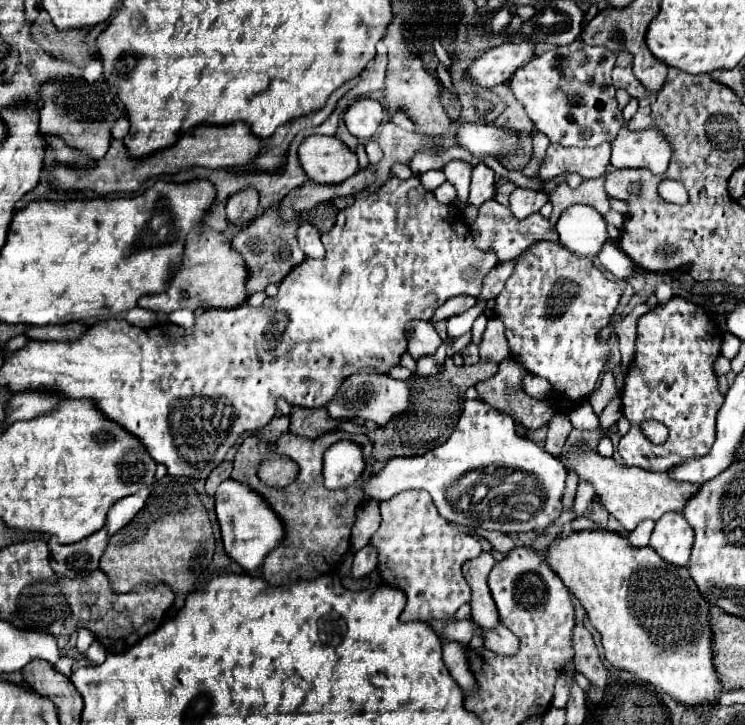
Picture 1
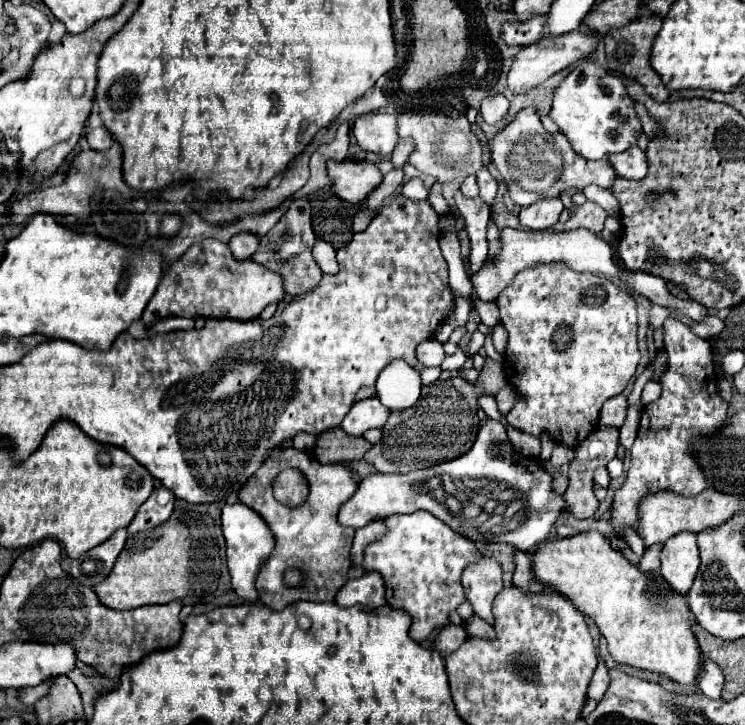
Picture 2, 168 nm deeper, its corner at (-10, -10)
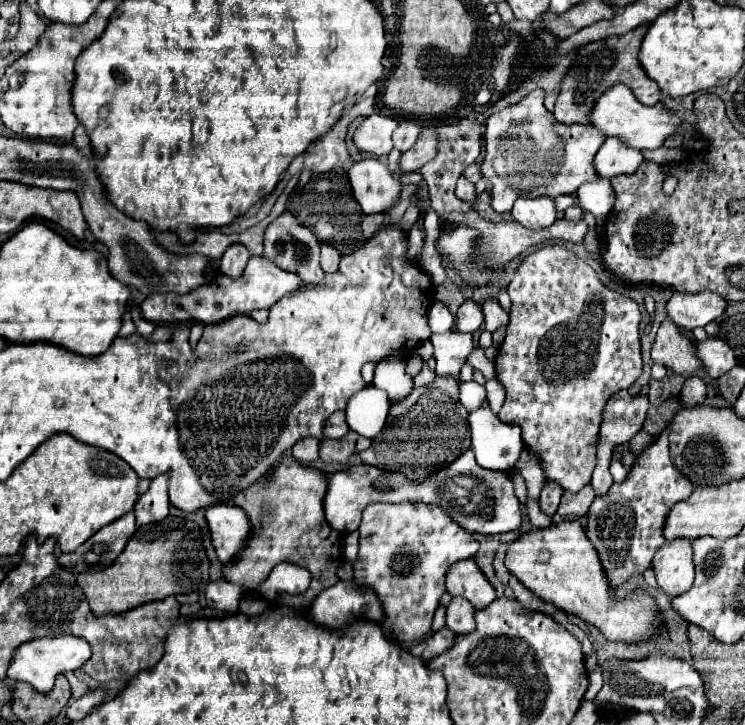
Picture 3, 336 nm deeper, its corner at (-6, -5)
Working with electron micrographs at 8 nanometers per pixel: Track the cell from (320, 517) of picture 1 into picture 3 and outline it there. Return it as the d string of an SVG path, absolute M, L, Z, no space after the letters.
M283 456L263 478L235 496L235 506L243 508L251 520L251 540L235 562L223 566L223 576L247 590L257 590L279 562L293 562L311 572L313 580L305 602L311 606L321 590L337 584L337 566L343 562L341 534L333 530L323 514L329 476L317 468L303 466L293 456Z

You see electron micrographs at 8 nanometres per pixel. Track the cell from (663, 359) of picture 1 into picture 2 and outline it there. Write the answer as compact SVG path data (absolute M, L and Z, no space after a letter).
M667 319L663 325L665 351L671 367L661 377L663 393L655 403L643 407L639 433L631 447L631 467L623 487L615 493L611 505L611 525L619 539L623 527L637 527L639 501L657 491L673 491L693 497L707 489L707 479L691 453L691 439L719 429L727 419L727 401L717 393L717 377L713 367L713 351L707 339L697 337L687 325L677 319Z

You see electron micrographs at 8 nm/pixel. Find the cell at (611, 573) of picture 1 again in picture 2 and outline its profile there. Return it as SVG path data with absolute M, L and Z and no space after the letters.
M583 531L573 537L555 539L541 543L533 553L535 579L543 585L551 587L555 593L569 597L573 605L587 617L595 621L601 635L607 639L609 653L617 663L625 663L631 667L655 671L667 675L679 685L695 685L697 673L701 667L701 651L697 639L691 631L693 615L687 607L687 597L673 593L665 579L659 573L641 573L637 565L631 565L621 551L613 549L609 539L605 539L599 531Z

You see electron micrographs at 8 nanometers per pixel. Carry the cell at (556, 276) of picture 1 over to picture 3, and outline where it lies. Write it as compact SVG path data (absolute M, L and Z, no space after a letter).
M545 246L537 252L531 252L529 256L525 256L519 264L519 268L515 270L515 276L511 280L511 284L507 286L507 292L511 296L511 310L509 310L509 326L505 332L505 340L499 346L499 354L495 358L495 370L497 370L497 380L503 384L503 388L507 390L507 400L501 408L501 412L497 414L501 422L511 422L517 424L523 430L523 440L525 444L535 450L541 460L543 460L543 470L547 480L555 480L557 484L561 484L563 490L575 492L581 490L585 484L589 484L591 480L591 472L595 468L595 442L599 436L599 426L601 426L601 414L603 414L603 406L607 402L607 398L611 394L615 394L617 390L627 390L639 376L641 376L641 342L639 342L639 320L641 320L641 312L635 300L607 288L597 272L585 264L581 258L577 258L571 250L561 248L561 246Z

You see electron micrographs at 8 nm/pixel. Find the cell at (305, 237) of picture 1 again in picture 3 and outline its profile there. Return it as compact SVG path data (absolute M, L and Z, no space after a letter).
M321 244L321 268L325 272L335 272L339 268L339 250L331 244Z

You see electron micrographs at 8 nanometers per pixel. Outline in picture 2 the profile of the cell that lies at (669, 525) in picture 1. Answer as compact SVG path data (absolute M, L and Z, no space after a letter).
M679 533L663 545L661 551L661 575L669 583L671 591L687 595L699 569L697 535Z

